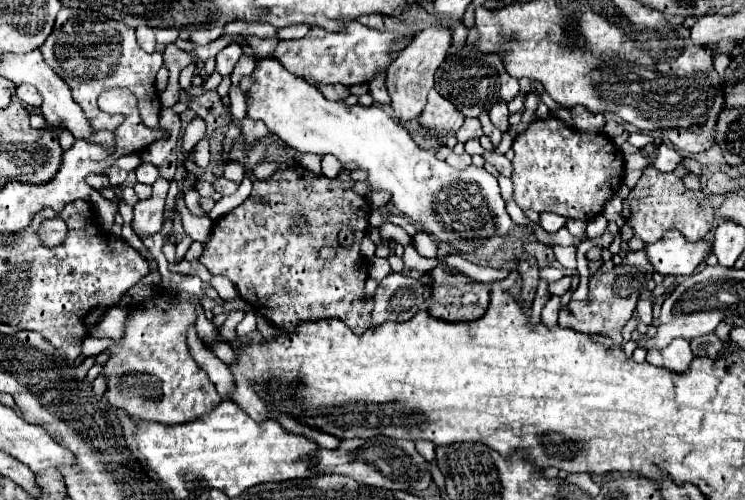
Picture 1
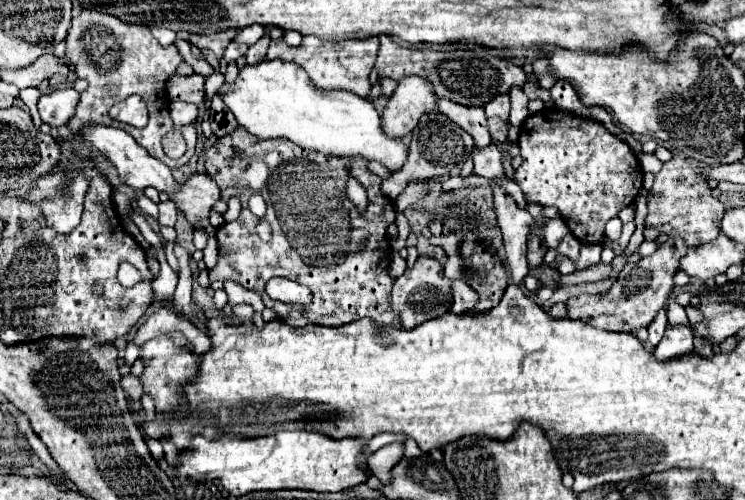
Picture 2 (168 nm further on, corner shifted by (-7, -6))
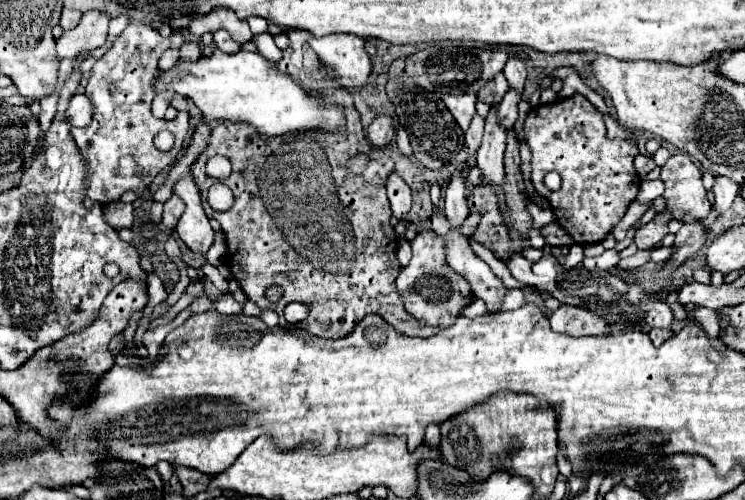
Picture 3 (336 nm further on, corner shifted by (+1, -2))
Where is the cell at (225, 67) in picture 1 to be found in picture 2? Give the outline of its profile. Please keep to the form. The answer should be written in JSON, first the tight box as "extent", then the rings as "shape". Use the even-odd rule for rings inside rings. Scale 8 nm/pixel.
{"extent":[224,43,248,61],"shape":[[[230,43],[228,49],[226,49],[226,53],[224,53],[224,59],[226,59],[226,61],[238,61],[246,51],[248,51],[248,45]]]}

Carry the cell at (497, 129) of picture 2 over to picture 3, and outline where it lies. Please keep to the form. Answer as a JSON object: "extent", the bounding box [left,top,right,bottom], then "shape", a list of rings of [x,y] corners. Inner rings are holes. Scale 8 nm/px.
{"extent":[498,89,522,129],"shape":[[[512,89],[504,95],[504,99],[500,101],[500,107],[498,107],[498,117],[502,121],[502,127],[506,127],[506,129],[514,127],[514,123],[518,119],[518,103],[520,101],[522,101],[522,95]]]}

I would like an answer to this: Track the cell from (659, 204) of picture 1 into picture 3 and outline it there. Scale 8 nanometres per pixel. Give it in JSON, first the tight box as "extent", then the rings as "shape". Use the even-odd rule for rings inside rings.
{"extent":[660,153,712,221],"shape":[[[688,153],[672,155],[662,167],[660,179],[666,183],[666,207],[674,213],[674,219],[690,213],[694,221],[704,221],[712,205],[706,199],[706,189],[702,185],[702,175]]]}

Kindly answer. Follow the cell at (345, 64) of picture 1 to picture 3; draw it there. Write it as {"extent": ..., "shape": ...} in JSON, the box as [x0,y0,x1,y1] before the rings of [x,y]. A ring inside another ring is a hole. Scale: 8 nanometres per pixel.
{"extent":[308,35,372,91],"shape":[[[326,35],[310,39],[308,43],[326,69],[334,73],[336,81],[348,91],[360,91],[366,85],[372,63],[364,49],[364,39],[356,35]]]}

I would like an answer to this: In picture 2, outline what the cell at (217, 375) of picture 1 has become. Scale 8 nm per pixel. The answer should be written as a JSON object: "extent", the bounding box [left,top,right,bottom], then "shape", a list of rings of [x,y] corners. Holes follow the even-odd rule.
{"extent":[172,245,198,325],"shape":[[[180,245],[174,247],[174,253],[176,253],[176,259],[178,259],[178,265],[180,265],[180,273],[178,273],[178,287],[176,287],[176,293],[172,297],[172,305],[174,305],[174,309],[178,309],[184,315],[188,315],[194,325],[198,325],[198,319],[196,319],[196,313],[194,313],[194,305],[192,305],[192,299],[190,299],[192,283],[194,283],[192,271],[190,271],[190,259],[192,257]]]}

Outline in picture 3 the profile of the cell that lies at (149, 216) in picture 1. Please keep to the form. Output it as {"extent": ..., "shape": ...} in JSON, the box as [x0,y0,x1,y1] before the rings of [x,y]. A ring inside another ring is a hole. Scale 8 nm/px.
{"extent":[162,195,184,229],"shape":[[[172,195],[172,199],[164,203],[162,223],[164,223],[168,229],[176,227],[176,223],[178,223],[178,219],[180,219],[182,213],[184,213],[184,201],[182,201],[178,195]]]}

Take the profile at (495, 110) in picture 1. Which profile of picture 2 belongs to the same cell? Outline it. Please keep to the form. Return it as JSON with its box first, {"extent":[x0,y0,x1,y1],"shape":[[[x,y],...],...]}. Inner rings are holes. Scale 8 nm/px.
{"extent":[510,87,528,127],"shape":[[[512,87],[512,91],[510,91],[510,123],[520,127],[526,117],[528,117],[528,97],[522,93],[522,89]]]}

